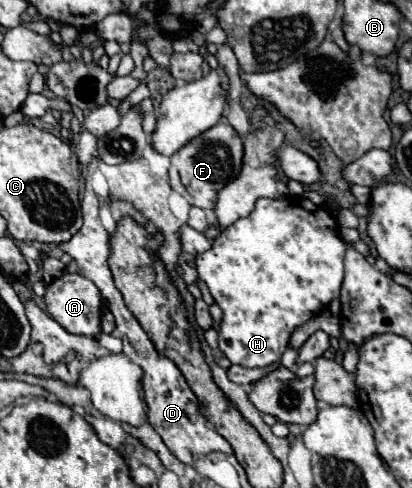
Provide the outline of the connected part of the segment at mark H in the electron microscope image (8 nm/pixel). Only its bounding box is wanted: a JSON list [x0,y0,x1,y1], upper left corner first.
[196,197,348,367]

